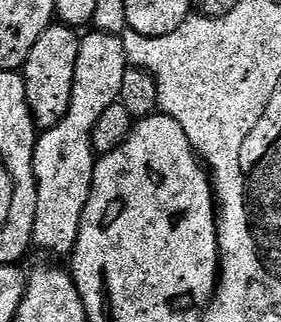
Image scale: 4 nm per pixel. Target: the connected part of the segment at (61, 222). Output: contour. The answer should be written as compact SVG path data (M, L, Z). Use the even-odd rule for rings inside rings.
M90 31L90 36L80 37L79 58L75 62L75 76L71 86L70 106L65 117L58 124L44 129L38 135L35 146L33 166L37 183L37 217L33 227L34 245L45 252L54 252L57 256L68 257L79 238L79 226L83 218L83 210L87 206L89 189L93 187L93 127L99 122L99 114L107 110L107 106L118 103L123 74L127 67L125 58L125 42L121 36L112 36L106 32Z

